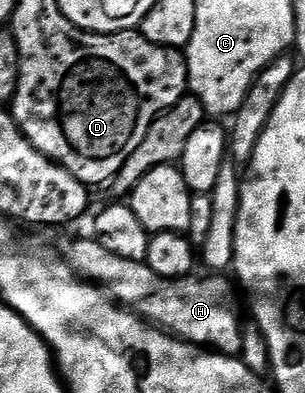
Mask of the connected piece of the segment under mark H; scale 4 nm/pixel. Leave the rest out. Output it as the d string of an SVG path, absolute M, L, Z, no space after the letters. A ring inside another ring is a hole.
M77 238L63 250L65 260L82 279L104 288L120 305L182 342L191 342L226 356L240 355L243 325L237 311L237 298L233 295L234 283L229 283L228 277L164 278L151 272L146 262L123 260L123 256L107 252L101 242L89 238Z

